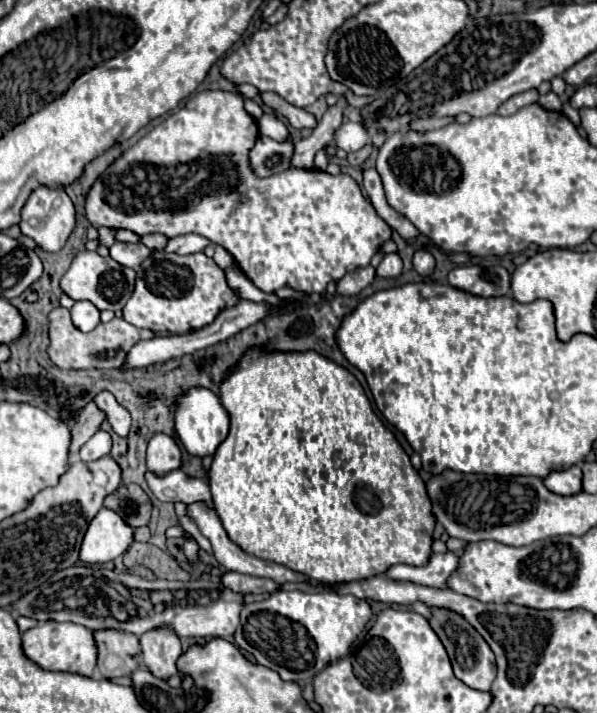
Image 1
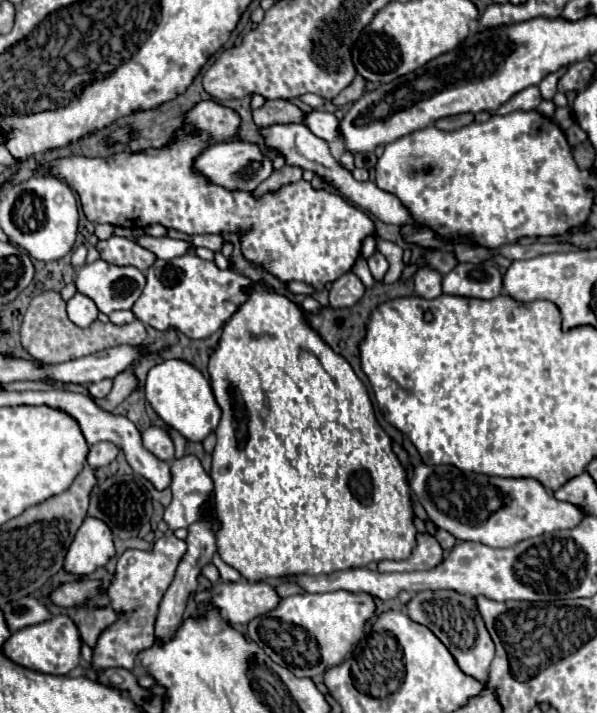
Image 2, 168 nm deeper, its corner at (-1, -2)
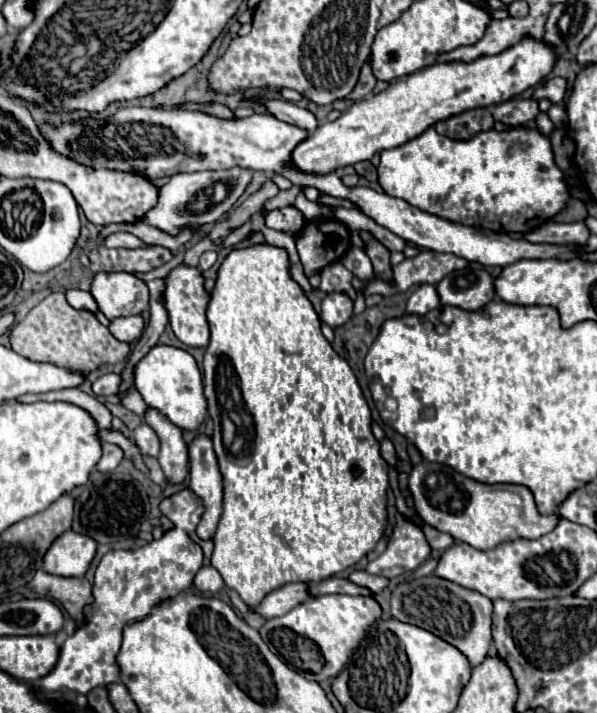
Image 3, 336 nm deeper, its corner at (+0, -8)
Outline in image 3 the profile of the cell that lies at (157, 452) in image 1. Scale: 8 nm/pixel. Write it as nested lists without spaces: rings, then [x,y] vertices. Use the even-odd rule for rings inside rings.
[[[141,423],[133,431],[133,441],[137,443],[137,447],[143,455],[151,455],[151,457],[159,455],[159,437],[147,423]]]

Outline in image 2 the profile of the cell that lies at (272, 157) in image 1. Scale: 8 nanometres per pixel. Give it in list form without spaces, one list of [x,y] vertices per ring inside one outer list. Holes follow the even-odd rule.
[[[242,141],[242,143],[220,143],[204,151],[194,163],[194,167],[206,175],[212,183],[222,185],[226,189],[242,189],[242,191],[254,191],[262,181],[266,181],[274,167],[272,159],[264,153],[264,149],[258,143]]]

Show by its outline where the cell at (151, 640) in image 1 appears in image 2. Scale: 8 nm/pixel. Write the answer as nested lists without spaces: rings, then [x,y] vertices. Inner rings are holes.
[[[196,521],[188,527],[188,537],[186,537],[186,553],[178,565],[178,571],[176,571],[176,577],[172,581],[172,585],[168,587],[168,591],[164,593],[164,599],[160,601],[160,609],[158,609],[158,617],[156,617],[156,633],[154,637],[160,641],[160,643],[168,643],[168,639],[172,639],[172,635],[178,631],[180,623],[182,623],[182,615],[184,615],[184,609],[186,609],[186,603],[190,599],[190,595],[196,591],[198,587],[198,575],[202,571],[202,567],[206,563],[210,563],[214,551],[216,551],[216,537],[210,529],[210,523],[208,521]]]

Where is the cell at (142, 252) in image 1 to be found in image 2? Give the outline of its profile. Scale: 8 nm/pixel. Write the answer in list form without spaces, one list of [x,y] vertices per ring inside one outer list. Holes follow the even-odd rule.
[[[110,237],[106,241],[98,241],[96,247],[100,251],[100,257],[112,265],[132,265],[140,271],[146,271],[156,261],[156,255],[152,251],[126,237]]]

